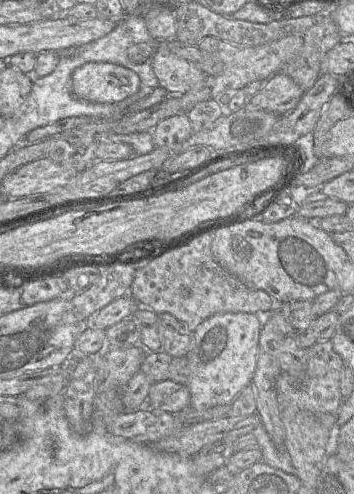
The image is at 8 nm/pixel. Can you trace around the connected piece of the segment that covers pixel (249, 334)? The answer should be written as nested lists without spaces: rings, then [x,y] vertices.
[[[227,312],[207,318],[195,329],[194,345],[185,356],[190,367],[190,407],[202,410],[230,404],[251,383],[262,326],[263,319],[257,314]]]

